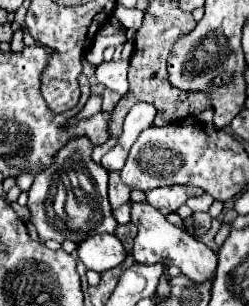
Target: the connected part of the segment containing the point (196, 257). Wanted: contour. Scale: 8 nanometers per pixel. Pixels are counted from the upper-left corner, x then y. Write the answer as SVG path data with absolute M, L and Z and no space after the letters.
M133 203L131 205L131 223L137 225L139 233L135 237L135 247L132 249L133 259L137 263L159 263L163 259L169 259L171 265L177 265L185 277L189 277L193 283L203 283L207 279L213 279L215 267L217 267L217 255L199 239L187 235L183 229L173 227L155 207L149 203Z

